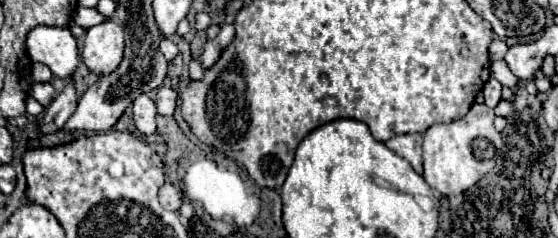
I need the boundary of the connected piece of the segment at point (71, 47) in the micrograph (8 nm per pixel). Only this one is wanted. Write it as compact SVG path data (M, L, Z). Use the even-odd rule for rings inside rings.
M36 26L26 36L28 56L34 62L46 64L54 76L68 78L78 68L78 48L70 28Z

